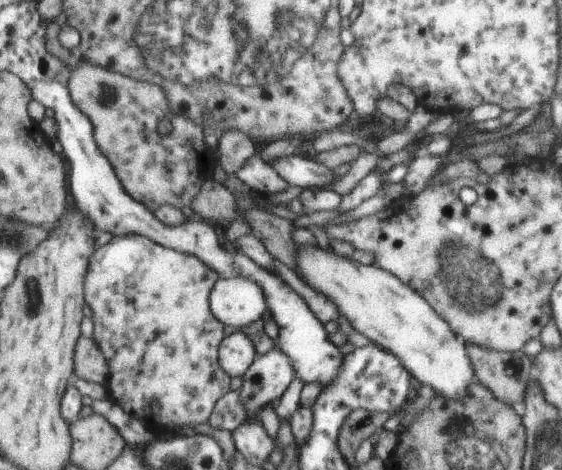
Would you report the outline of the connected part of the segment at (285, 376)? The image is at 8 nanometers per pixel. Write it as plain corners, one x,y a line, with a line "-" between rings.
277,347
271,348
257,360
242,376
239,402
243,404
247,419
255,420
257,412
279,399
292,382
293,369
289,357

